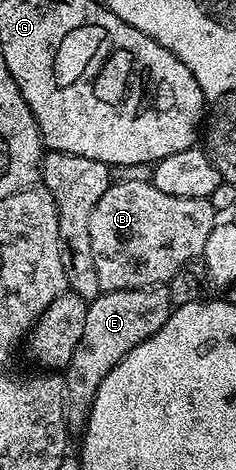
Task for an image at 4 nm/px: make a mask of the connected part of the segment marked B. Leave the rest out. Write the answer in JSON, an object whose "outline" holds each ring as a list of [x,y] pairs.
{"outline":[[[114,180],[103,199],[91,211],[91,255],[95,259],[95,272],[99,274],[99,287],[106,293],[124,289],[152,289],[168,286],[173,276],[186,265],[196,262],[204,254],[207,235],[218,224],[219,213],[208,197],[176,197],[159,191],[152,180]]]}

